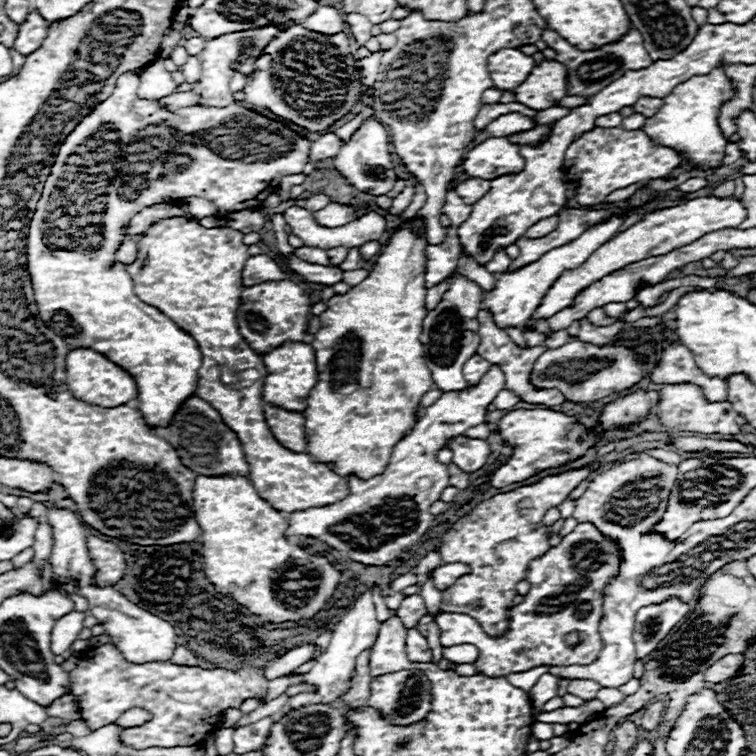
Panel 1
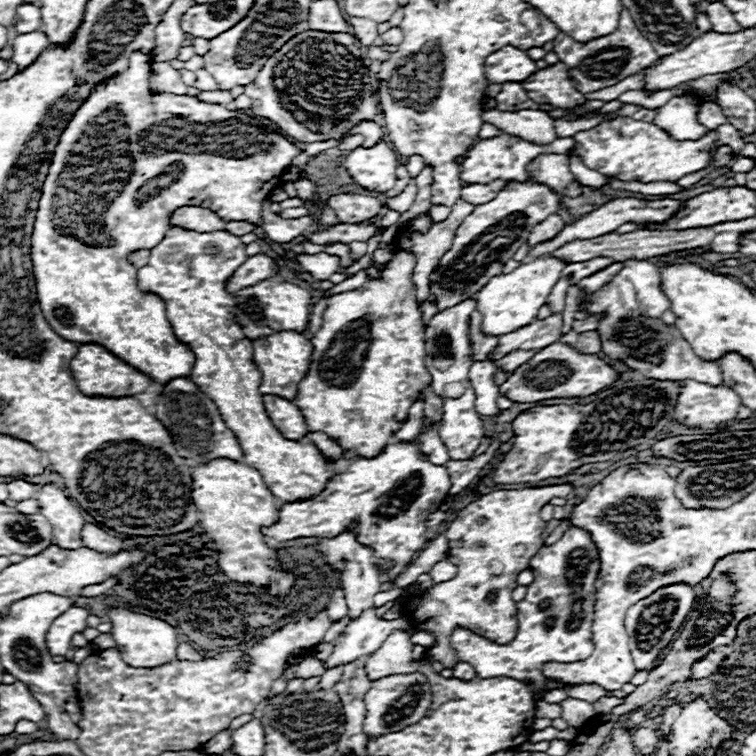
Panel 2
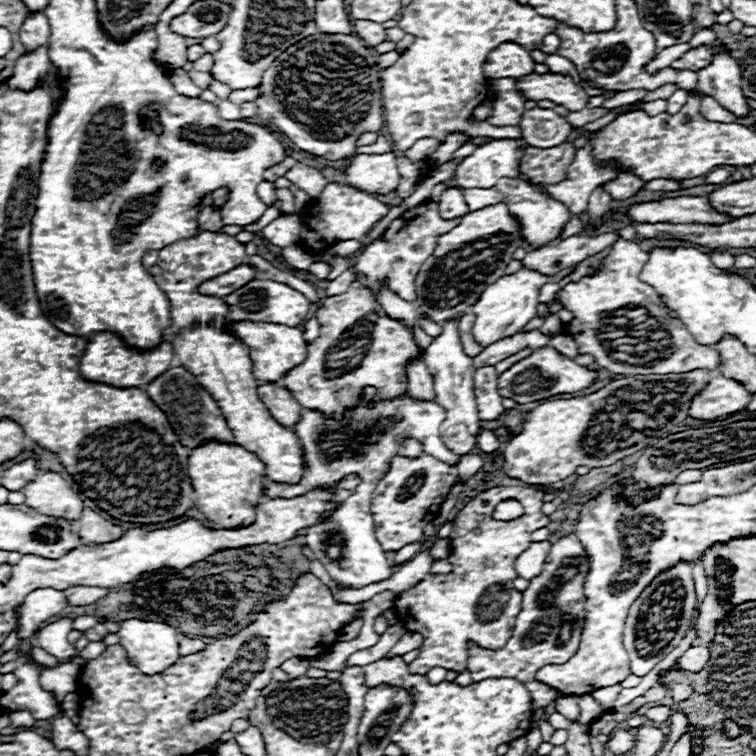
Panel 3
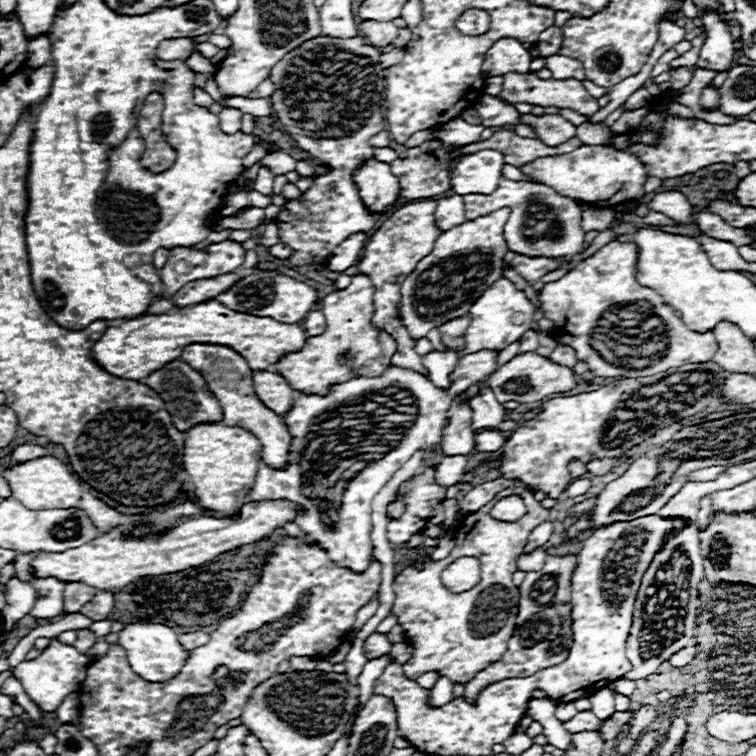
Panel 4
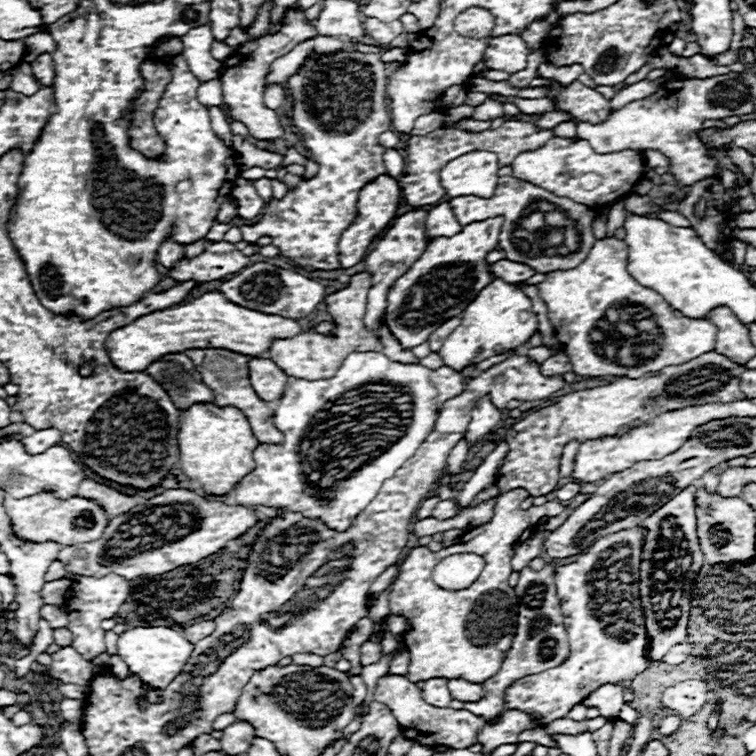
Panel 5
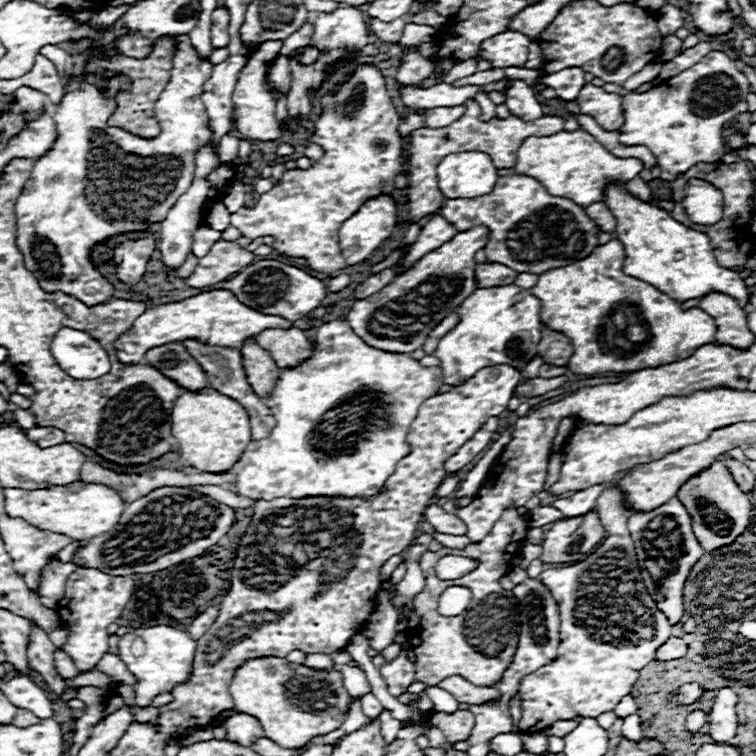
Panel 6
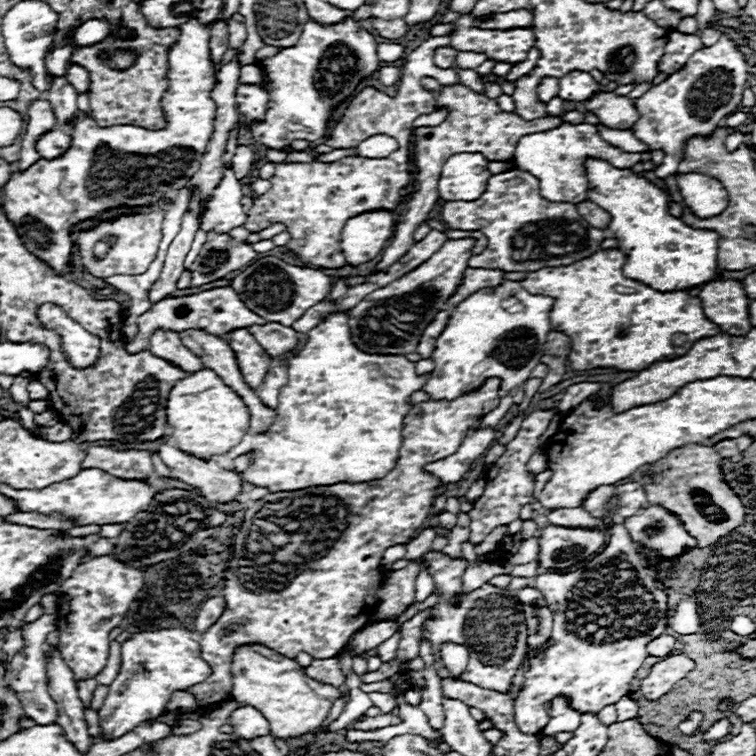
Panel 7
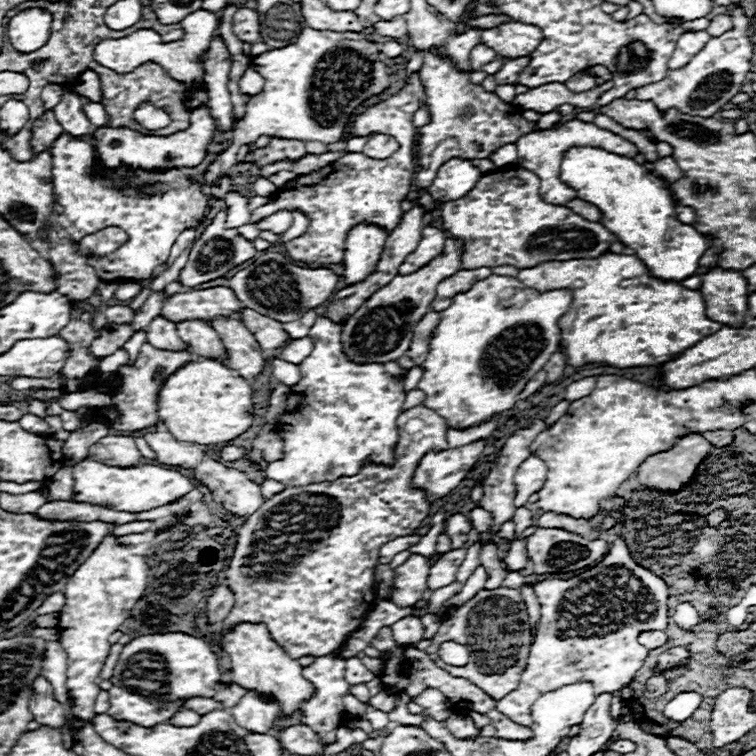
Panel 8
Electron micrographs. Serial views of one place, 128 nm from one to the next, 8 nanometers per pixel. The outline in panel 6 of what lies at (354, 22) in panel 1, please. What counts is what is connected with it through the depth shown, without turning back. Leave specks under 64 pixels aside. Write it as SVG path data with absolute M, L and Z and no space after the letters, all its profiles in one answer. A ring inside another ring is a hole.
M370 18L368 20L368 28L372 30L372 34L376 34L382 42L398 42L402 32L404 32L406 22L402 18L396 18L394 22L378 22L378 18Z

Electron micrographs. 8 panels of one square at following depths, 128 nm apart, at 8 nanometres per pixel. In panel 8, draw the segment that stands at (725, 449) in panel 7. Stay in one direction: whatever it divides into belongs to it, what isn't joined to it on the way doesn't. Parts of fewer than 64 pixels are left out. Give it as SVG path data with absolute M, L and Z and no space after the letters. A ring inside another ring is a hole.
M716 430L716 432L710 432L710 434L702 434L702 436L716 448L730 446L732 440L734 440L734 434L730 430Z

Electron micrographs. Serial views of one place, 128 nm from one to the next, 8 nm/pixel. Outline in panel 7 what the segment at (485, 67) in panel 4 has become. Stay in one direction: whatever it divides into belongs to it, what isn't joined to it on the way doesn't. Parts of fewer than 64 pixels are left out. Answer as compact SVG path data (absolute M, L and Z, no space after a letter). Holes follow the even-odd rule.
M472 14L454 20L454 30L448 34L450 46L456 52L482 52L496 62L522 62L528 50L534 48L534 32L530 28L512 30L482 30L472 24Z

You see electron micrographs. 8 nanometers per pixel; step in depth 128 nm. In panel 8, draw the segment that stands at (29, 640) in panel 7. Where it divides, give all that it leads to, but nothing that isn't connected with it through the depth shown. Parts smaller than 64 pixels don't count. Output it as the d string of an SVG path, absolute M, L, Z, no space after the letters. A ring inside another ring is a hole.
M38 676L32 684L32 688L34 688L34 694L32 694L28 706L30 706L34 720L40 726L62 728L64 720L66 720L66 708L64 708L64 704L60 704L56 700L52 684L44 676Z

